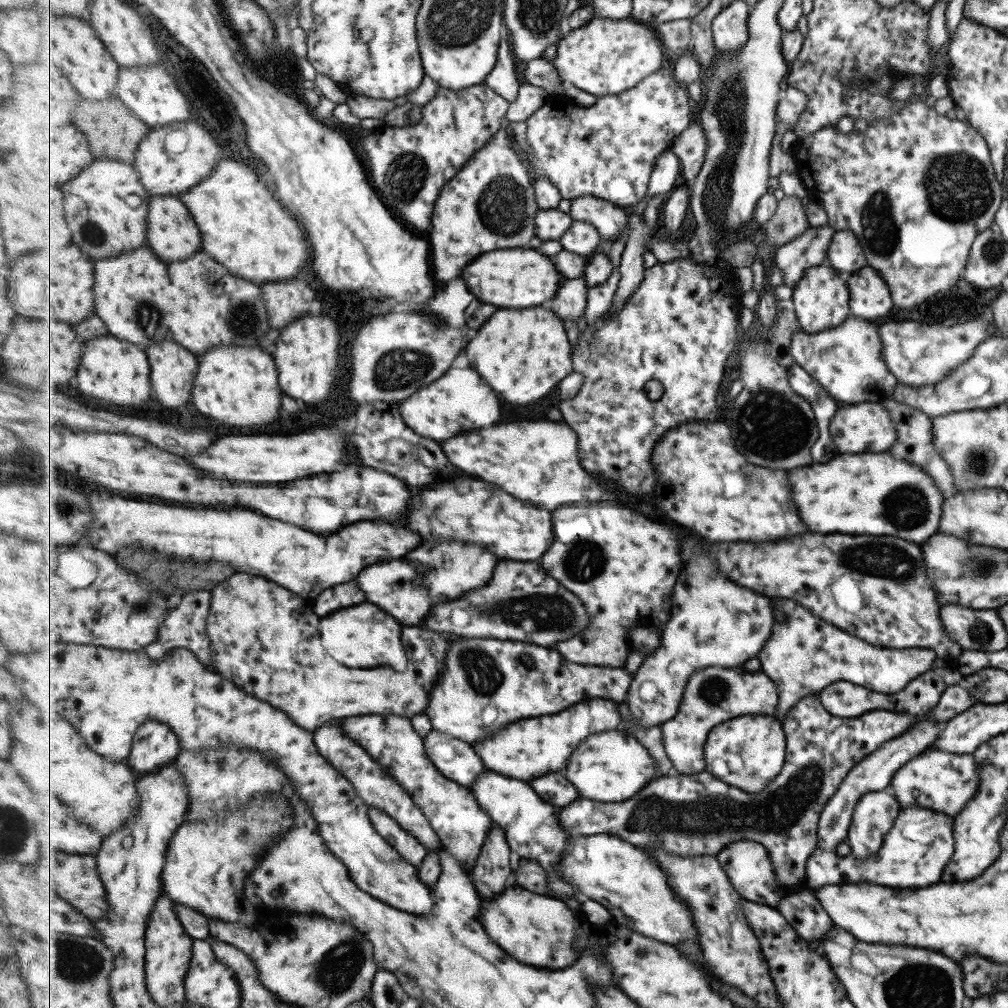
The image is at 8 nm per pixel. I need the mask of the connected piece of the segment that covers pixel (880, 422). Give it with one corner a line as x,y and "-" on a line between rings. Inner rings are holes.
857,404
857,406
843,406
837,408
829,420
829,434
838,452
849,452
849,454
859,454
859,452
878,453
894,446
897,441
895,425
887,413
883,404

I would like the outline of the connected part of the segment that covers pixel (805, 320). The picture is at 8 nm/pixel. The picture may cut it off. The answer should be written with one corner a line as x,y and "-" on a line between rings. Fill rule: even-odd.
811,266
805,272
805,276
797,283
792,302
794,303
797,318
802,324
802,330
807,334
817,334
817,332
838,327
850,315
850,312
847,312
847,288
845,288
845,282
837,278
835,269
831,267

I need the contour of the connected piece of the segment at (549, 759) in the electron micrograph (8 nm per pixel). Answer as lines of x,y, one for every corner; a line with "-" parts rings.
611,699
581,701
558,714
519,720
503,728
503,732
497,730
483,742
477,742
474,748
483,757
487,770
517,780
531,780
539,778
539,774
543,776
549,772
561,772
563,764
569,762
571,754
589,736
620,728
623,720
621,714
619,702

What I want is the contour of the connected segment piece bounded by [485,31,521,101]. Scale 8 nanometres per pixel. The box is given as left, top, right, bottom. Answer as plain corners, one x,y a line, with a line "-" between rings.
506,31
498,52
498,64
485,82
496,94
508,101
517,100
521,88
521,82
515,70
515,60
511,54
513,51
511,39
509,32

